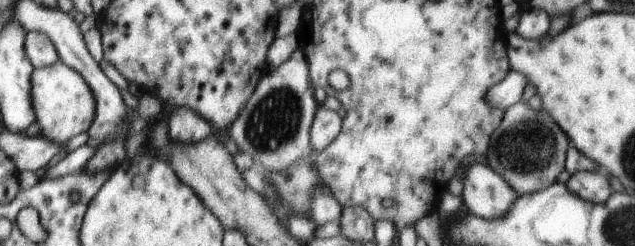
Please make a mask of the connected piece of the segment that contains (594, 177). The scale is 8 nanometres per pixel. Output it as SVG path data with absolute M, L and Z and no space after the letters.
M581 171L570 176L567 187L593 204L601 204L606 203L613 194L608 179L609 176L603 171Z

